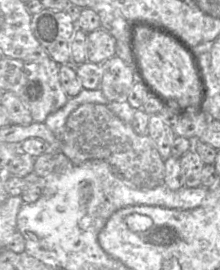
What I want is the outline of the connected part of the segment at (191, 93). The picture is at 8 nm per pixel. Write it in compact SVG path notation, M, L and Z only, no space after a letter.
M138 28L133 36L132 51L140 75L164 96L192 104L204 100L202 79L192 55L180 43L147 28Z

